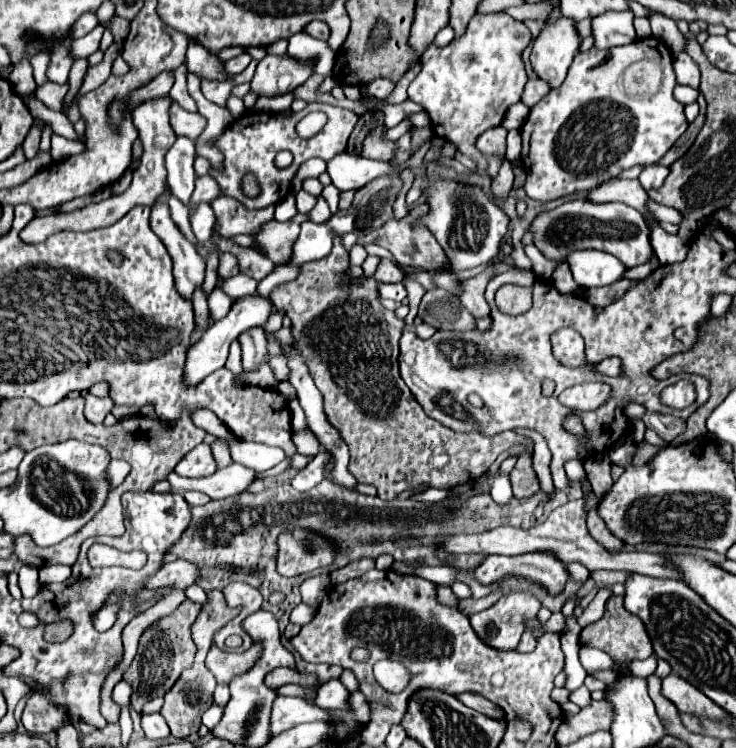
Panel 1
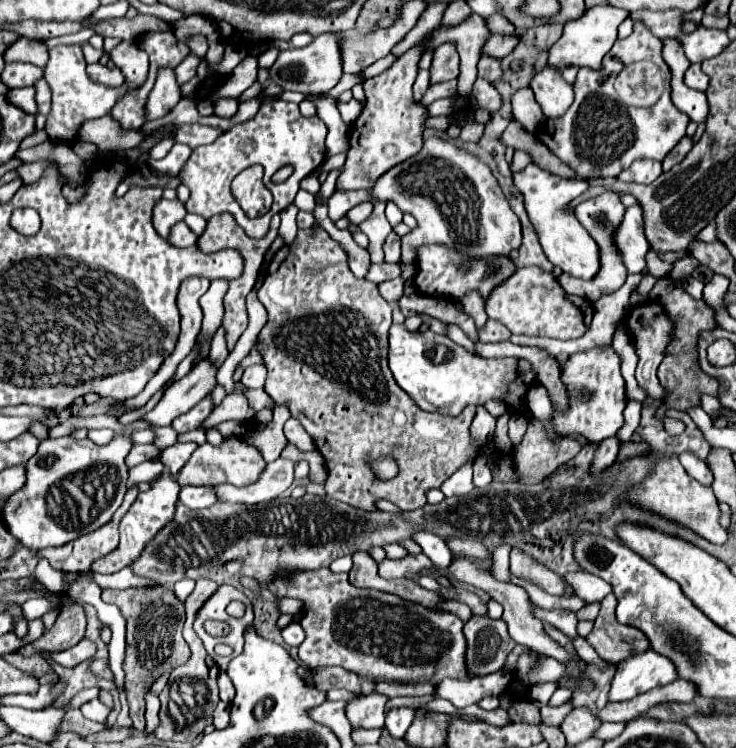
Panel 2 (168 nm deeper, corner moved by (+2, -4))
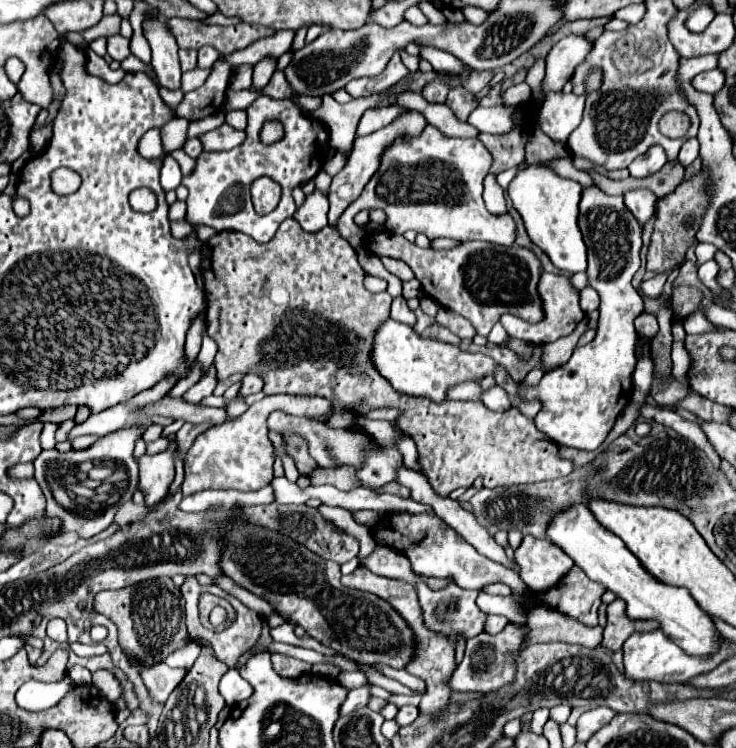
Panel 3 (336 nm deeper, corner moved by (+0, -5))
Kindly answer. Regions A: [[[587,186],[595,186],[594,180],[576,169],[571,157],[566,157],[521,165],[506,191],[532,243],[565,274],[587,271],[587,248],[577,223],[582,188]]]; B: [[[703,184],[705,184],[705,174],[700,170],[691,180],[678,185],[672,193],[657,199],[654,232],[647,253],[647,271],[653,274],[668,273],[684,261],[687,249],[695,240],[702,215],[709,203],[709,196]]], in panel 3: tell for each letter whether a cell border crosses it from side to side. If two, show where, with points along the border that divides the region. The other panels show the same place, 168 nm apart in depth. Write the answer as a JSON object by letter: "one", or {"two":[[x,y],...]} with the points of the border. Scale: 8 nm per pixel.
{"A":{"two":[[545,163],[562,176],[572,178],[582,187]]},"B":"one"}

